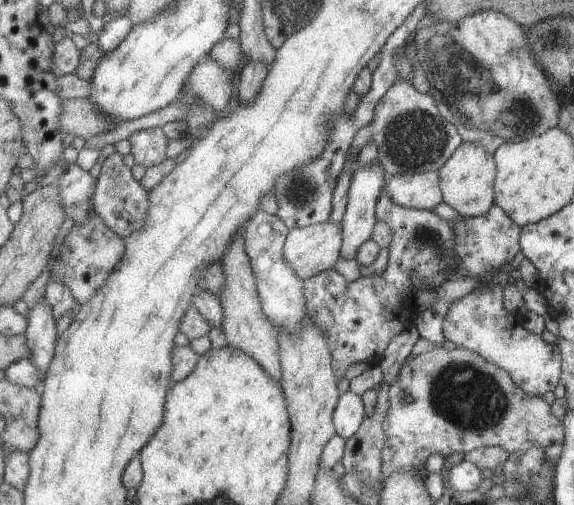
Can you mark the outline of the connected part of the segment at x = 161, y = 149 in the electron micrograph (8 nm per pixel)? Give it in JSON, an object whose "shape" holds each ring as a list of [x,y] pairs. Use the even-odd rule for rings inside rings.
{"shape":[[[153,127],[136,132],[130,142],[136,162],[146,168],[167,159],[166,151],[168,151],[170,138],[166,135],[166,130],[163,127]]]}

